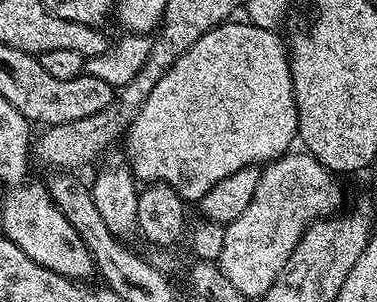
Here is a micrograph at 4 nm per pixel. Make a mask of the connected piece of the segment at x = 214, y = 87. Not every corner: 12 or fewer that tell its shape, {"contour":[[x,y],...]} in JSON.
{"contour":[[212,27],[123,136],[134,179],[200,201],[298,138],[290,52]]}

